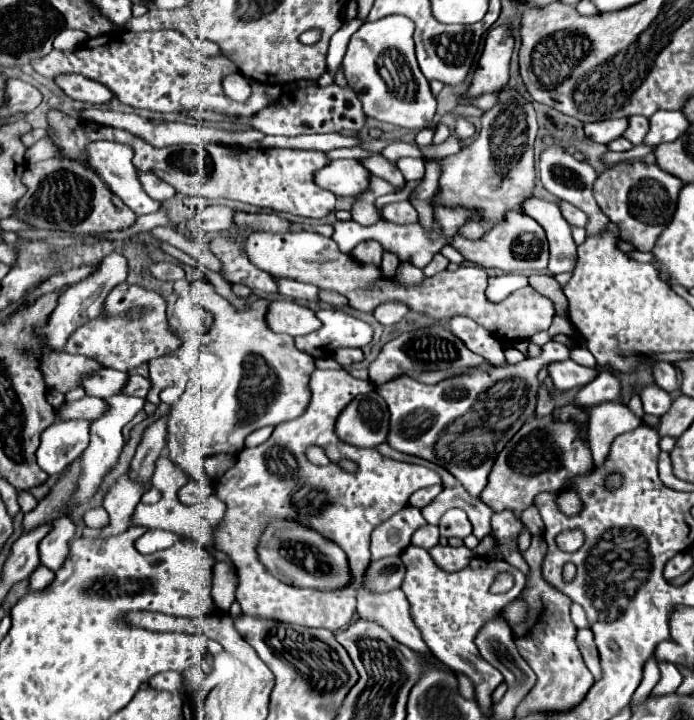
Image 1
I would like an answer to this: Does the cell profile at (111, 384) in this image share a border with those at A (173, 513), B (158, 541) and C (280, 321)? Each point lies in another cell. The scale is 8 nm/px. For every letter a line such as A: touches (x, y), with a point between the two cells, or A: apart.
A: apart
B: apart
C: apart

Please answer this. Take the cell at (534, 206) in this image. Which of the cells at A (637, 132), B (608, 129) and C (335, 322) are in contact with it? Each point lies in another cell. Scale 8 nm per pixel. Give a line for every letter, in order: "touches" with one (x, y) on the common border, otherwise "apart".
A: apart
B: apart
C: apart

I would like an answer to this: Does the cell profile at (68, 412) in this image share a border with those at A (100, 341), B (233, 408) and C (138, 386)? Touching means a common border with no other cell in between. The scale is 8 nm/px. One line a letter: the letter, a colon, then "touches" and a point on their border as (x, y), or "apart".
A: apart
B: apart
C: apart

